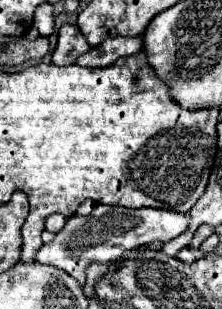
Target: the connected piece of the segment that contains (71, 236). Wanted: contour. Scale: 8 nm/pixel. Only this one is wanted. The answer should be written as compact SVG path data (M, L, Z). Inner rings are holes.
M106 205L106 217L70 217L60 233L54 235L50 243L44 243L34 261L44 265L54 265L58 269L64 269L68 275L72 275L80 287L84 287L86 281L86 267L92 263L102 263L110 259L118 259L124 255L124 251L136 249L140 245L148 245L154 241L170 241L178 237L188 227L188 215L186 213L174 213L174 211L158 211L158 209L126 209L126 207L114 207Z

